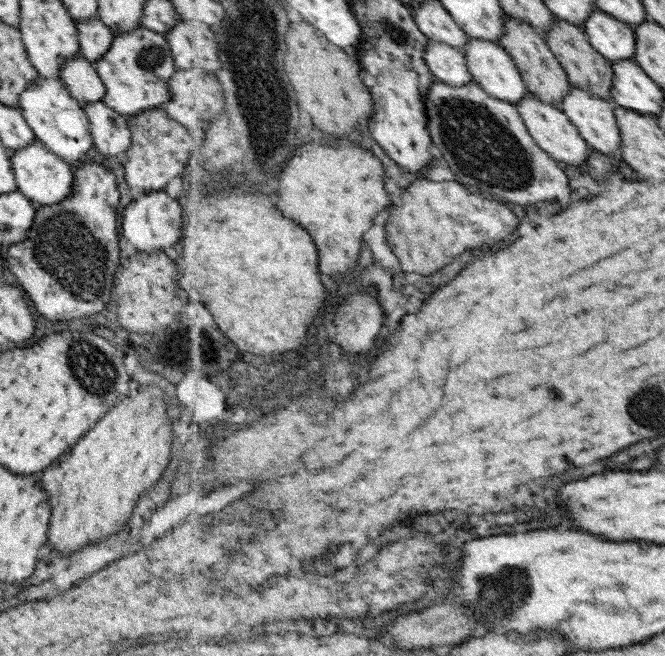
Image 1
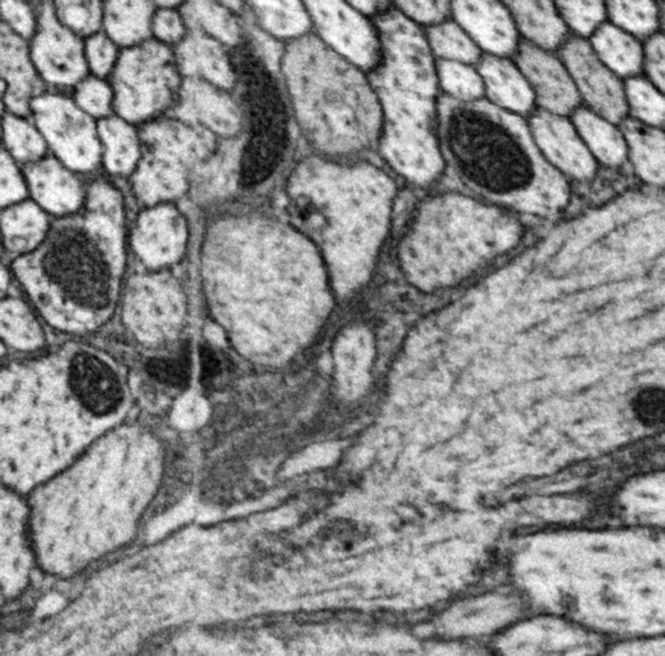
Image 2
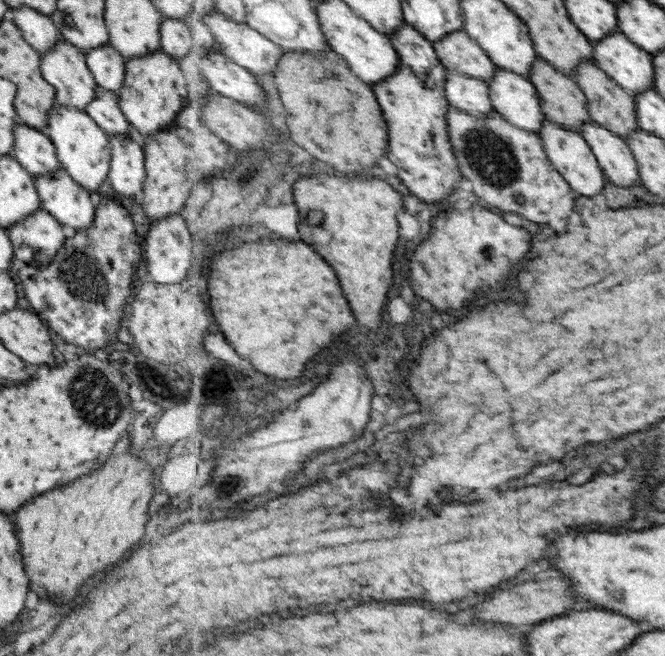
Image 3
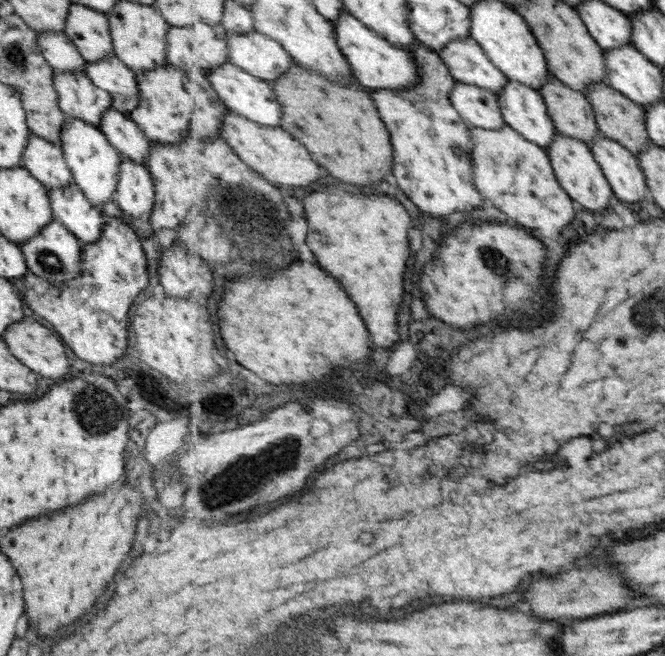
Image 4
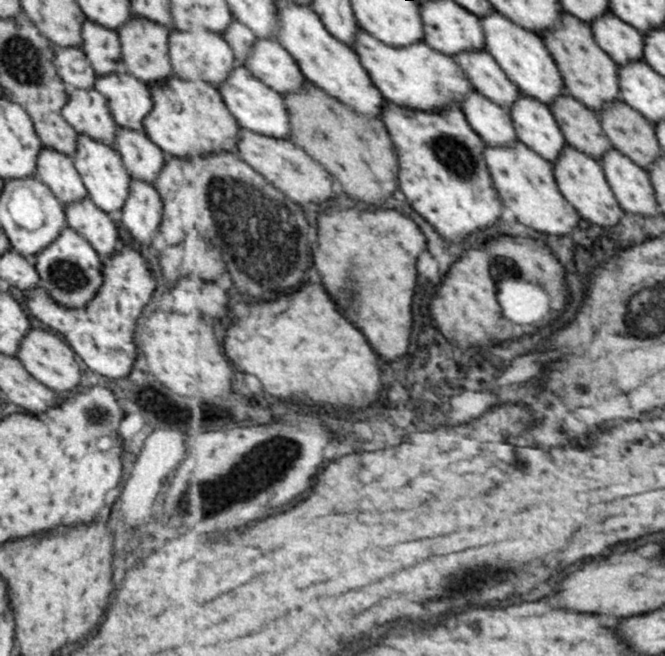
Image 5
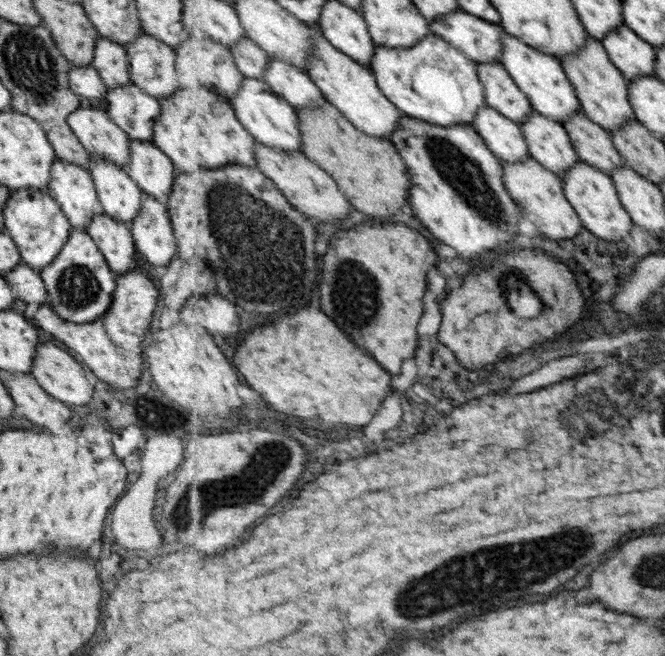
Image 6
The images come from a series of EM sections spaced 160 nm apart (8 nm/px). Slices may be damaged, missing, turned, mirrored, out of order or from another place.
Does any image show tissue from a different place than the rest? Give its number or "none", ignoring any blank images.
none

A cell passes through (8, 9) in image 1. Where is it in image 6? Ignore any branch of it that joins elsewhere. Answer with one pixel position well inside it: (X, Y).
(84, 81)

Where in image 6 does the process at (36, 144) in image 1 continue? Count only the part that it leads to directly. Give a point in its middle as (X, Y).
(114, 242)

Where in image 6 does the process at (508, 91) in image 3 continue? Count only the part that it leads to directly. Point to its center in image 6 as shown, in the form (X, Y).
(550, 143)

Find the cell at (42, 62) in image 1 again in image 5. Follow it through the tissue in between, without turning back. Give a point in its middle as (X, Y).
(87, 111)

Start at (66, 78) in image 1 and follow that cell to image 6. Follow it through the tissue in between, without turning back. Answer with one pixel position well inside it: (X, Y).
(149, 168)

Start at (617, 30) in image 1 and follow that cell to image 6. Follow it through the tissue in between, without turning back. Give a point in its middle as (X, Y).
(657, 106)

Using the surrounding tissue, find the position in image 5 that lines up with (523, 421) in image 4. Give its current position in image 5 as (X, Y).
(523, 421)

